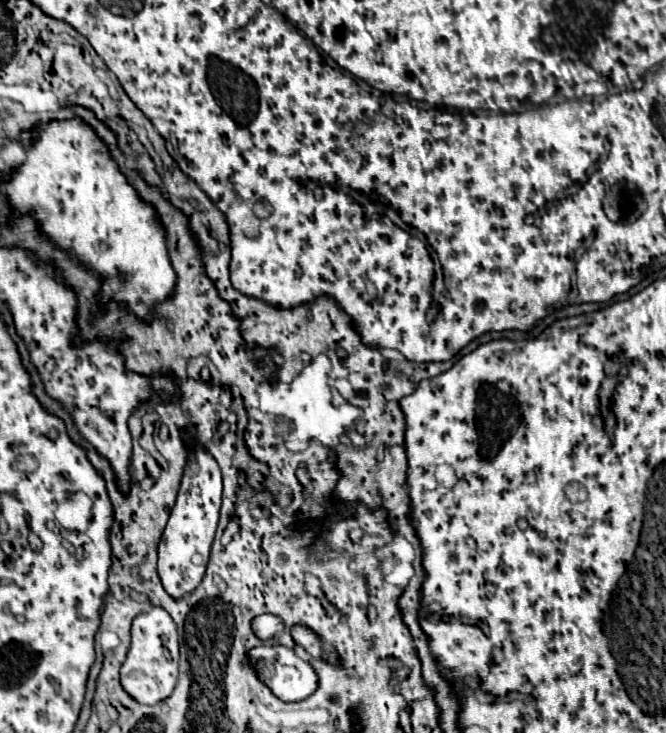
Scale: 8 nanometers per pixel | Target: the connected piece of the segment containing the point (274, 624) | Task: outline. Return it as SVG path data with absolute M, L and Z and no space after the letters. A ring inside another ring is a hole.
M260 614L260 616L256 616L256 618L252 620L252 630L254 630L254 634L256 634L262 642L266 642L266 640L274 638L278 632L282 632L282 630L284 630L284 624L282 624L282 620L280 620L278 616L274 616L274 614Z

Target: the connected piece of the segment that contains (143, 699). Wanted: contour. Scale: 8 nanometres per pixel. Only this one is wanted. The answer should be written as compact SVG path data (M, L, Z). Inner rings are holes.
M154 606L152 610L142 612L132 620L130 636L130 650L120 668L120 684L136 702L158 704L160 700L170 696L178 680L180 652L176 624L168 612L162 612L160 606Z

